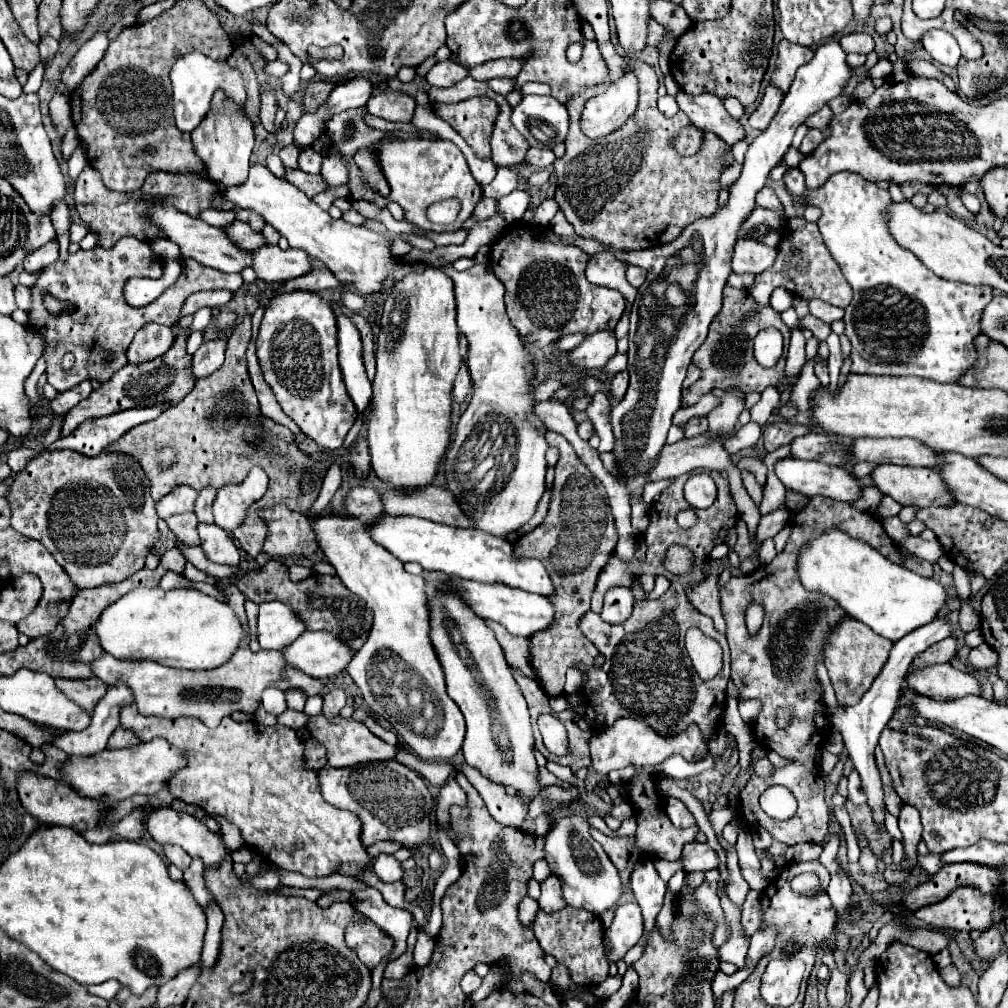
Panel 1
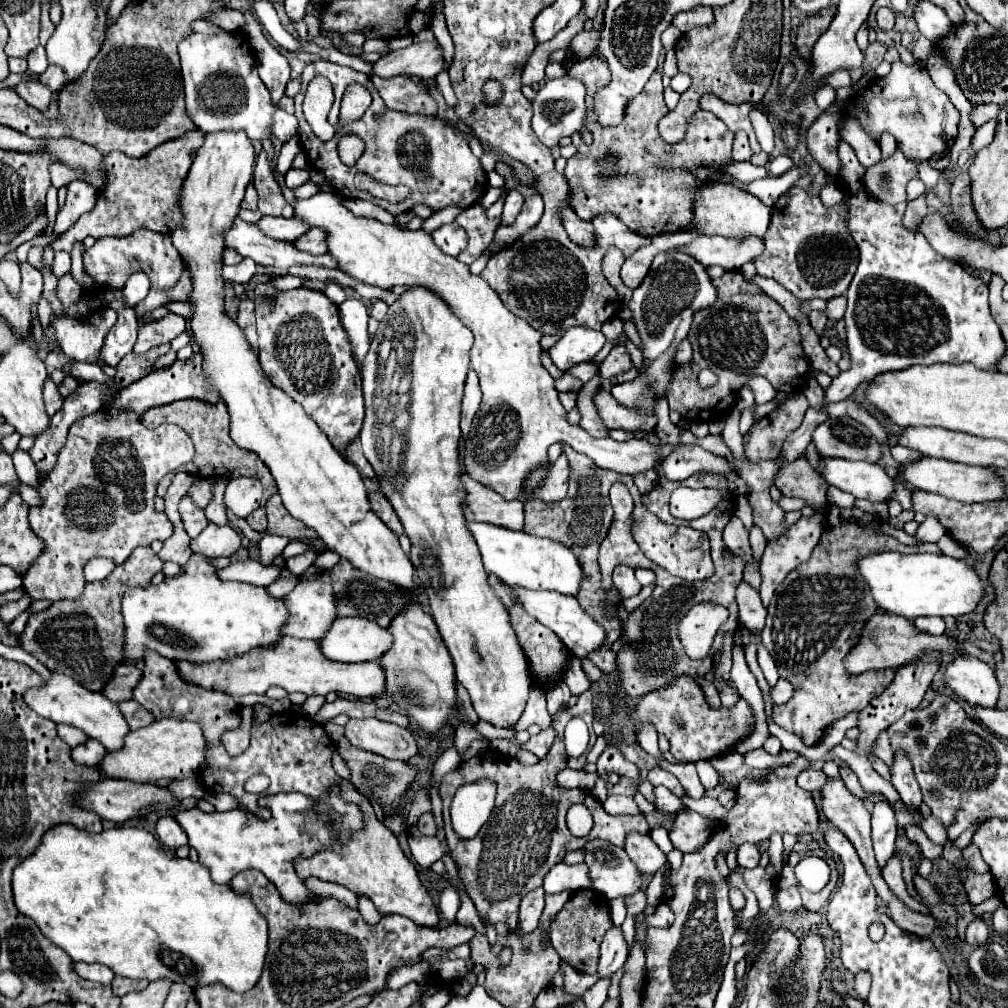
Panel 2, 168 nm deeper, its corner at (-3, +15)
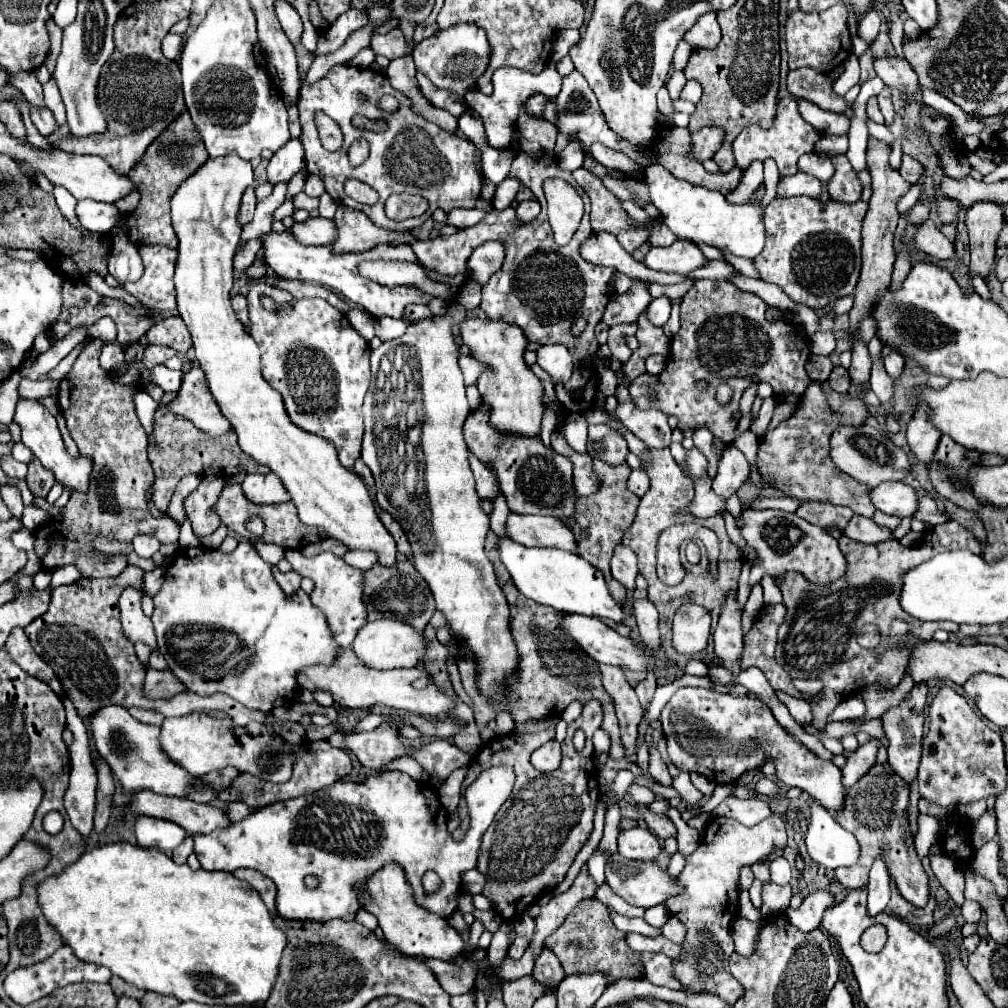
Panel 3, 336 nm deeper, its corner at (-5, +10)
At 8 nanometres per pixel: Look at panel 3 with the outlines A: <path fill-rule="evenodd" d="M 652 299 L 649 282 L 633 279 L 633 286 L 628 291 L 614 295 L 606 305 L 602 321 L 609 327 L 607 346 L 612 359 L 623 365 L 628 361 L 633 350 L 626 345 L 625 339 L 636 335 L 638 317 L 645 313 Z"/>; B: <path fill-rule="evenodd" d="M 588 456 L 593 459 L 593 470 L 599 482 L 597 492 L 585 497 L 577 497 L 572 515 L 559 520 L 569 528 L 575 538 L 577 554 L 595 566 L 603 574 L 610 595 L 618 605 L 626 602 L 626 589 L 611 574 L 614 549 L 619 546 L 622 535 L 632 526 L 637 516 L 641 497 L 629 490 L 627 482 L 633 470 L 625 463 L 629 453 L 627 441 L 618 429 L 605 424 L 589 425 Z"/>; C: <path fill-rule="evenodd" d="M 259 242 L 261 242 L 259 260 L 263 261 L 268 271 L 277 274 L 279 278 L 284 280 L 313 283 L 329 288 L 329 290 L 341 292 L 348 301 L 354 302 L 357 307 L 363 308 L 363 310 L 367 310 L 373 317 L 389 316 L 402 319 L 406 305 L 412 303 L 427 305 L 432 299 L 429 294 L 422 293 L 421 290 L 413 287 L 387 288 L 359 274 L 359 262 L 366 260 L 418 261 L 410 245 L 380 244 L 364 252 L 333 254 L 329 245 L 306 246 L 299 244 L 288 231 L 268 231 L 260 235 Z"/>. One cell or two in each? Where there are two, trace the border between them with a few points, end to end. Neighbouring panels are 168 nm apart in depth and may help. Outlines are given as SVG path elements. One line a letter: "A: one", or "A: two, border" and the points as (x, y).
A: two, border (636, 322), (625, 322), (608, 326)
B: two, border (593, 459), (598, 458), (612, 465), (624, 463)
C: one

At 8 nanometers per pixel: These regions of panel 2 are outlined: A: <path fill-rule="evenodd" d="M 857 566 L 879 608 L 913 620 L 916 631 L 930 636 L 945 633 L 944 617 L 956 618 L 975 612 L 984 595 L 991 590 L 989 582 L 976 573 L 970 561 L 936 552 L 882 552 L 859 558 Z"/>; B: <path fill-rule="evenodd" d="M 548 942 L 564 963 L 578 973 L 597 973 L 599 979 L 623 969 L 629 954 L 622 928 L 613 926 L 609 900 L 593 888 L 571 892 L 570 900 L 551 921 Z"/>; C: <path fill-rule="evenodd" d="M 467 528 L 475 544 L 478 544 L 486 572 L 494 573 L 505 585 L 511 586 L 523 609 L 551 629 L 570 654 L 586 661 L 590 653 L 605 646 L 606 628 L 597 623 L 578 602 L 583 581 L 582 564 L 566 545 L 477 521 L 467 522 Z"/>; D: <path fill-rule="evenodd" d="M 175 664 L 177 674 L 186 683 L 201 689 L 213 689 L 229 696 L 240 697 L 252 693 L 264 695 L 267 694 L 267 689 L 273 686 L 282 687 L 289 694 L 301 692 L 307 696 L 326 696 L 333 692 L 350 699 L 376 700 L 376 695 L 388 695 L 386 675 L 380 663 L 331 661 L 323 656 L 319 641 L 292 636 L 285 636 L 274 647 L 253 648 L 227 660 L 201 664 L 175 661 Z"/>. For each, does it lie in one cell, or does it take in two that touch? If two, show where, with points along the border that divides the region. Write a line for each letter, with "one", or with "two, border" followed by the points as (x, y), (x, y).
A: two, border (943, 618), (925, 615), (922, 617), (918, 616), (913, 620)
B: two, border (612, 925), (602, 937), (599, 945), (597, 972)
C: two, border (511, 586), (517, 585), (530, 590), (553, 590), (576, 598)
D: one

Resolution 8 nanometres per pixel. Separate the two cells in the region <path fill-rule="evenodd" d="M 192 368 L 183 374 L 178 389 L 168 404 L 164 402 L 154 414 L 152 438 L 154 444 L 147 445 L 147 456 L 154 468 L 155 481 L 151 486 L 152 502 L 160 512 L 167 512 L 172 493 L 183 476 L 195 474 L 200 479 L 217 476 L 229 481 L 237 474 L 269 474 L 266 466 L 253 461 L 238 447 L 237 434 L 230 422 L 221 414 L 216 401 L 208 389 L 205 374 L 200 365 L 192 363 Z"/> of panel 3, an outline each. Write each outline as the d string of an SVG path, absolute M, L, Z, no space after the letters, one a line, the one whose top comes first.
M192 363L192 368L183 374L178 389L168 404L164 402L165 410L184 418L189 418L196 428L210 435L225 434L231 429L230 422L221 414L216 401L208 389L205 374L200 365Z
M161 405L154 414L152 438L154 444L147 445L147 456L154 468L155 481L151 486L152 502L160 512L167 512L172 493L183 476L195 474L200 479L206 476L217 476L229 481L237 474L269 474L266 466L253 461L238 447L237 434L229 429L225 434L210 435L196 428L189 418L173 414Z

